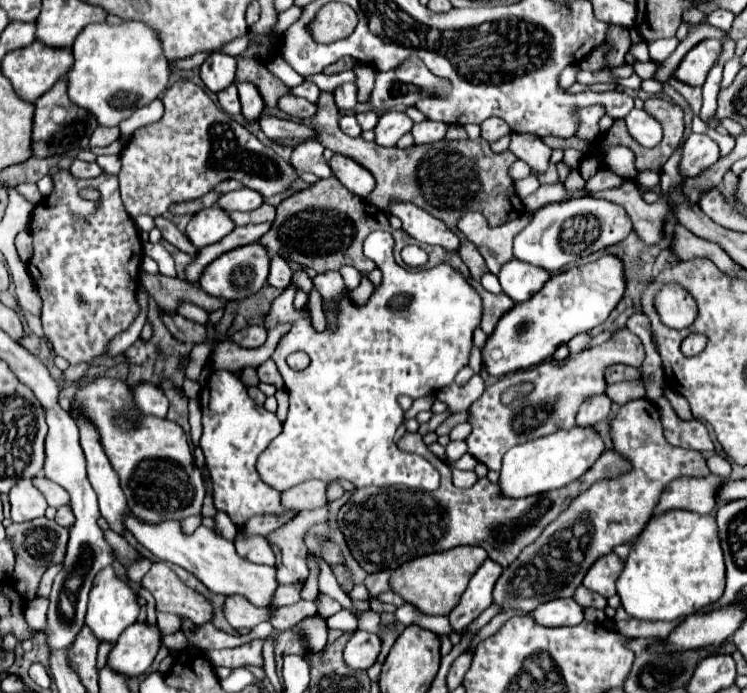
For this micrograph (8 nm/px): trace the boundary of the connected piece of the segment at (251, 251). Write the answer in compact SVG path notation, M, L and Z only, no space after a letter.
M250 243L244 247L238 247L234 251L224 253L222 257L214 259L204 273L198 279L198 285L202 291L206 291L212 297L224 299L224 301L244 301L248 297L252 297L256 291L262 289L262 285L268 279L268 269L270 269L270 257L268 251L258 245L258 243Z

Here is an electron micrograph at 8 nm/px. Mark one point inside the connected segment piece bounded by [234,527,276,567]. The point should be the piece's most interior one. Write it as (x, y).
(256, 548)

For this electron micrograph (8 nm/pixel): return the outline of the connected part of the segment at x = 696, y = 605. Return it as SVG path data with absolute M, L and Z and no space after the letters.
M668 511L660 517L652 517L642 535L632 541L632 551L616 587L624 611L642 621L674 621L682 615L692 615L698 609L716 603L724 593L724 557L714 517L690 511Z

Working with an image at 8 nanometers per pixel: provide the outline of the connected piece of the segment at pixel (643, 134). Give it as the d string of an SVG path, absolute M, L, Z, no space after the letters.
M632 109L626 117L628 133L642 147L654 147L662 139L662 127L656 119L652 119L644 109Z

